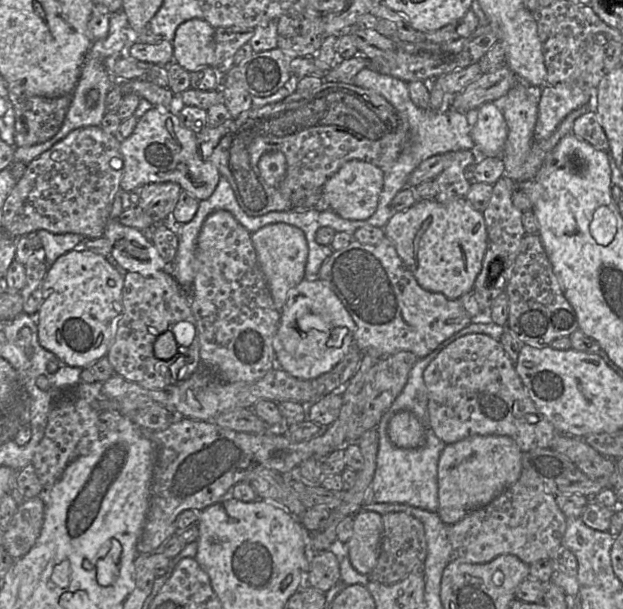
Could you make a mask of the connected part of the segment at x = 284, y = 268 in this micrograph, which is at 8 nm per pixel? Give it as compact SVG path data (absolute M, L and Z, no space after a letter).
M274 223L266 225L251 234L251 239L259 268L270 290L275 308L280 312L290 289L305 278L305 265L308 257L305 234L295 226L286 223Z

